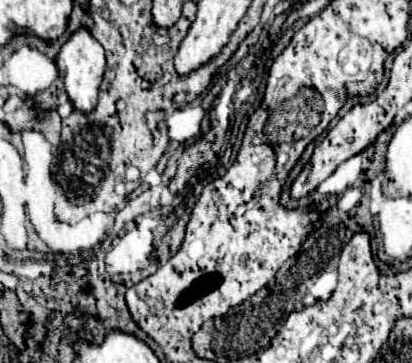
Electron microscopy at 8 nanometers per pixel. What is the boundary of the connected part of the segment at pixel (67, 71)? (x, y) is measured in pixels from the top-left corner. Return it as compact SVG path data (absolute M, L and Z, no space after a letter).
M78 27L68 37L68 41L62 45L56 63L58 63L60 75L64 77L64 85L66 85L68 97L74 103L74 107L82 109L86 113L92 111L98 103L98 87L102 83L102 75L104 75L104 69L106 69L104 47L94 39L94 35L86 27Z

